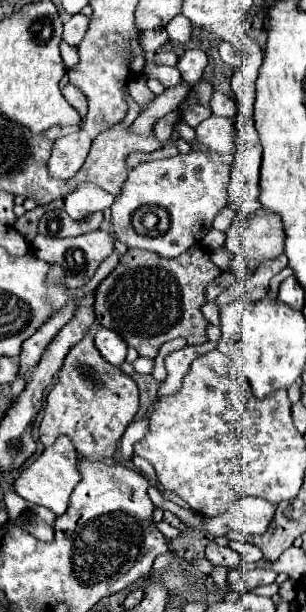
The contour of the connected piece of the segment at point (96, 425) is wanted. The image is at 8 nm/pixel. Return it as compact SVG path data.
M90 332L70 348L58 372L58 384L46 396L44 418L40 422L40 442L54 444L60 434L66 434L76 450L90 460L106 460L116 452L116 442L138 412L138 386L120 368L108 364L94 346Z

